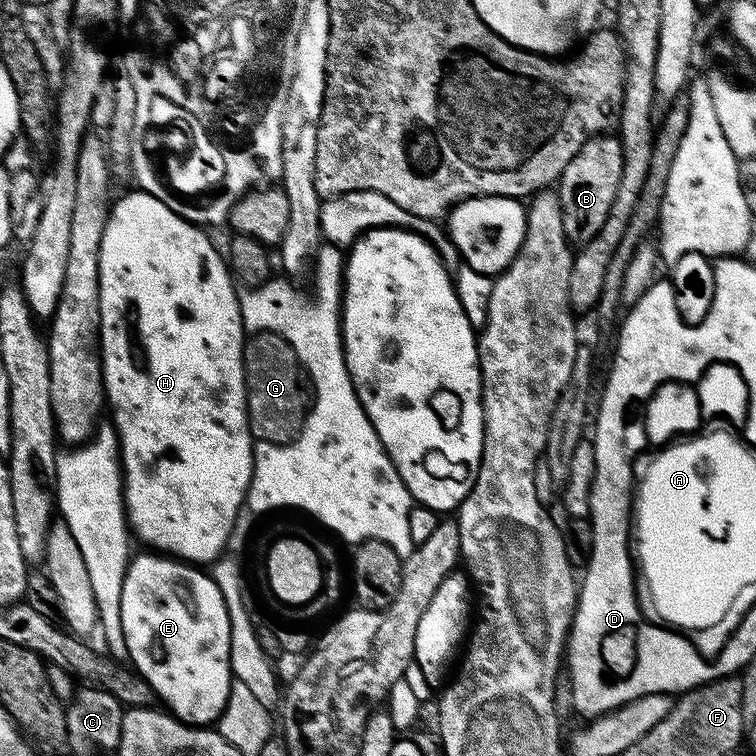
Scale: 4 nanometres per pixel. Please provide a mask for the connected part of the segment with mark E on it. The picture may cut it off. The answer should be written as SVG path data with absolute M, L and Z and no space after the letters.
M164 554L148 555L152 556L133 555L124 572L119 605L124 652L132 659L131 667L144 677L153 693L168 703L166 708L171 715L193 726L211 725L224 712L234 679L230 666L230 618L224 592L218 590L207 571L191 563Z

